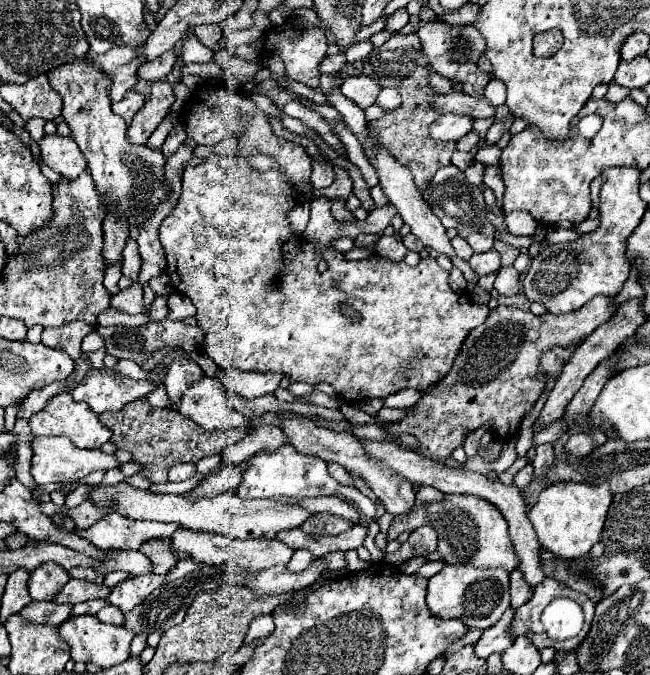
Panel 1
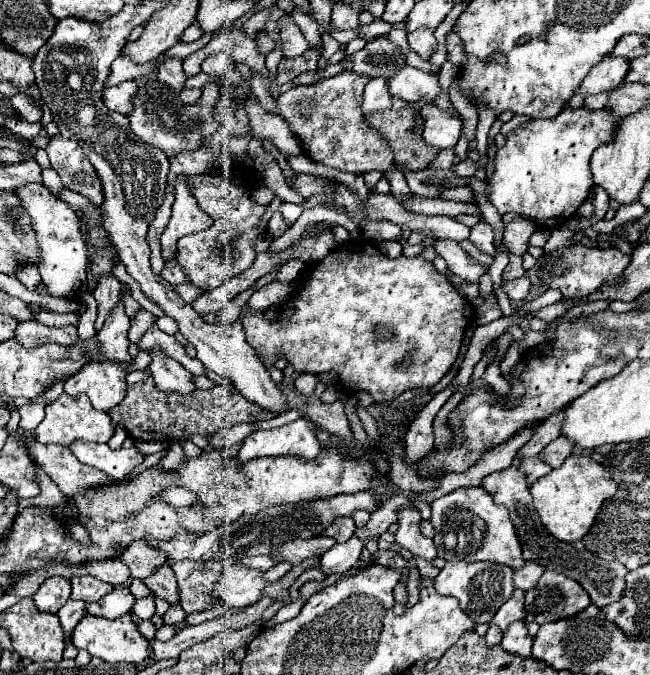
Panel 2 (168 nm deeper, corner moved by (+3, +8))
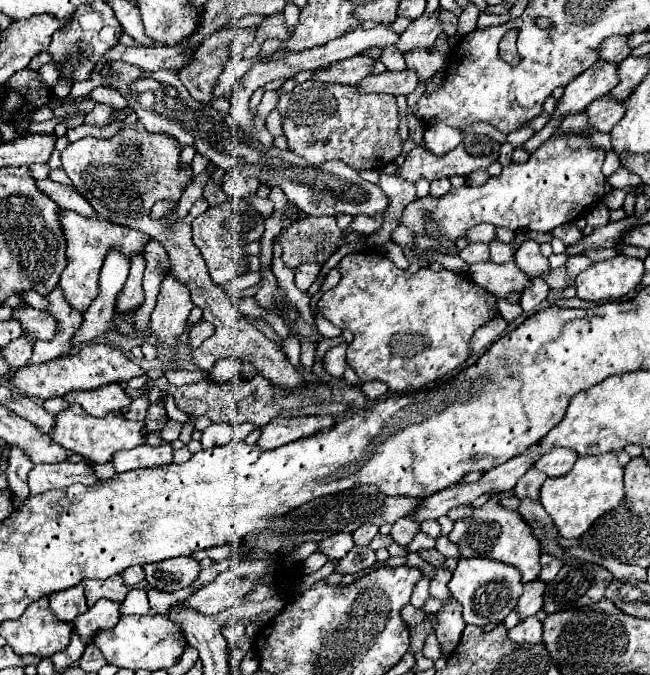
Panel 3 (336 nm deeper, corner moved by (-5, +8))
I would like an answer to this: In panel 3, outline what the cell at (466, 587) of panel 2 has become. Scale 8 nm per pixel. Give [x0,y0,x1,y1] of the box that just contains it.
[448,557,522,627]

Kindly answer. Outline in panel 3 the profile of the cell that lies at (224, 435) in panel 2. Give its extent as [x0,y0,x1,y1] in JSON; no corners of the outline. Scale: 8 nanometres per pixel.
[200,423,234,449]

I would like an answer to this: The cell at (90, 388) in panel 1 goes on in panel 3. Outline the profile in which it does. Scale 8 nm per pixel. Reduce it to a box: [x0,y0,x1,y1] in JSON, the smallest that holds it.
[64,385,132,417]

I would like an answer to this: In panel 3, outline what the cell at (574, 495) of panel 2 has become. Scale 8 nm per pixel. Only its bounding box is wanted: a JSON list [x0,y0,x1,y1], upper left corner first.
[540,453,624,539]

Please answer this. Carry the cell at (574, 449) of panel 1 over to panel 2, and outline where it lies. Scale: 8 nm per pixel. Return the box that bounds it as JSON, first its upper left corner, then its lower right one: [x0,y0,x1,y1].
[540,437,574,467]

